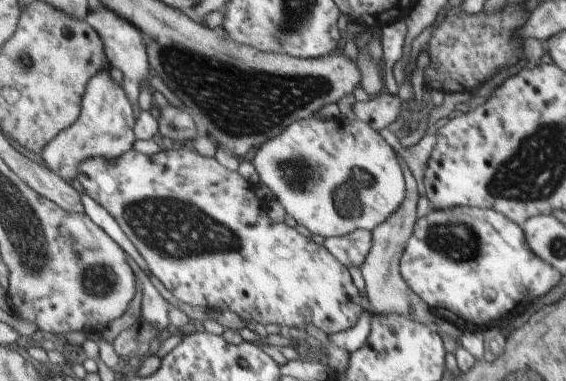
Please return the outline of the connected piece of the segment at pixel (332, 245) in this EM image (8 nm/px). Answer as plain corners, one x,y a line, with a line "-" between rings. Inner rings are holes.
356,230
342,237
326,238
323,246
328,248
346,267
361,267
372,250
372,232

